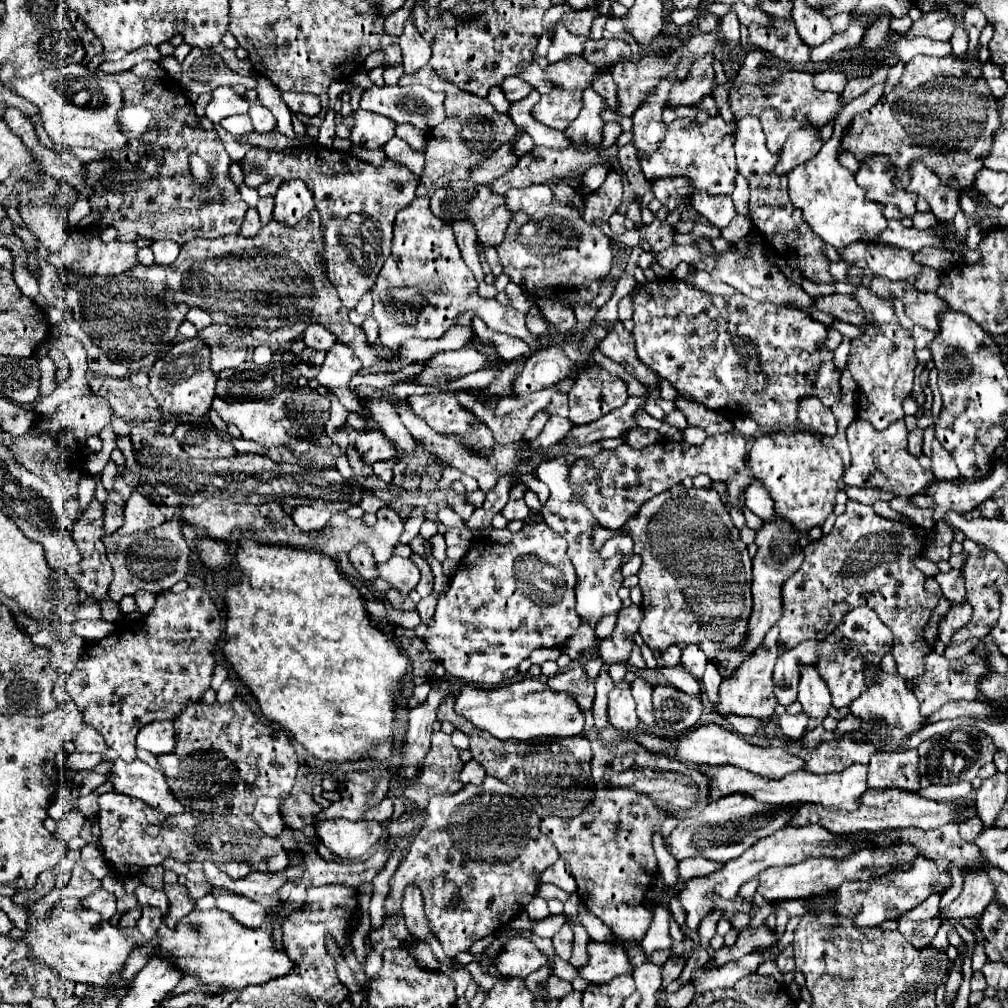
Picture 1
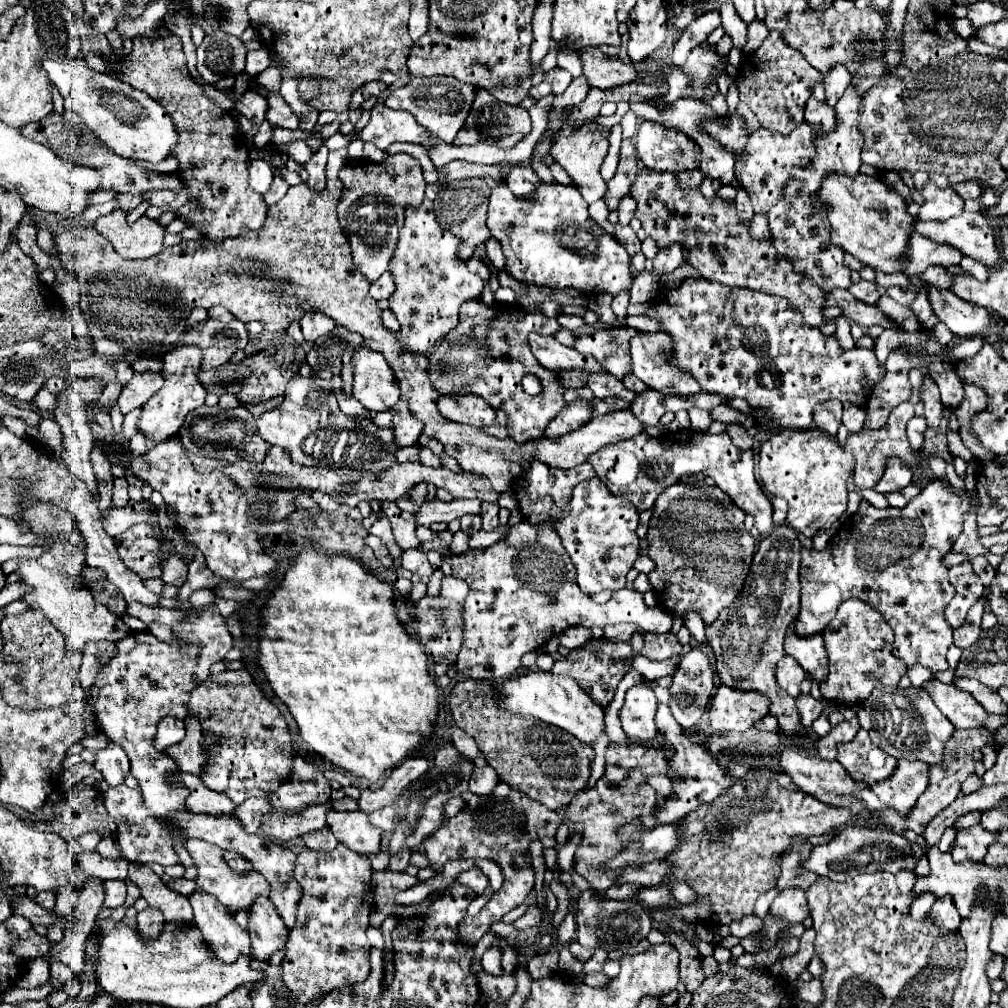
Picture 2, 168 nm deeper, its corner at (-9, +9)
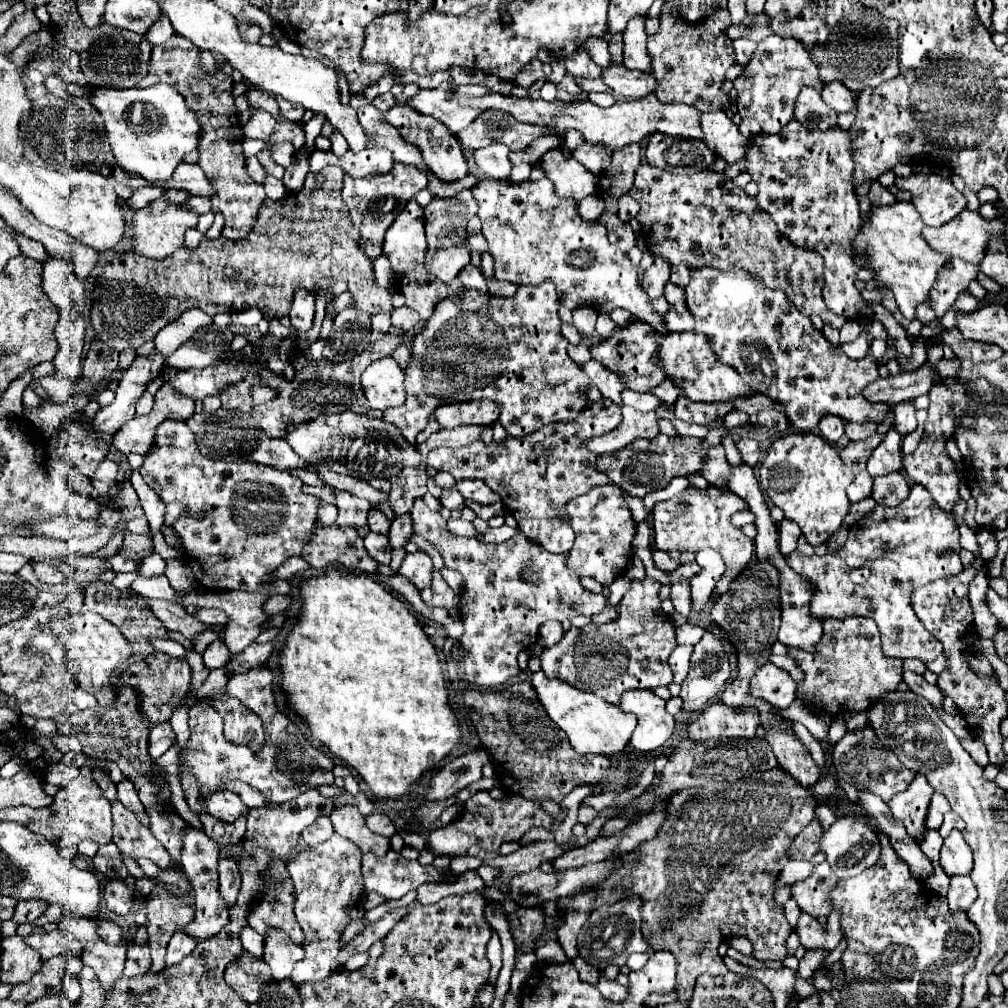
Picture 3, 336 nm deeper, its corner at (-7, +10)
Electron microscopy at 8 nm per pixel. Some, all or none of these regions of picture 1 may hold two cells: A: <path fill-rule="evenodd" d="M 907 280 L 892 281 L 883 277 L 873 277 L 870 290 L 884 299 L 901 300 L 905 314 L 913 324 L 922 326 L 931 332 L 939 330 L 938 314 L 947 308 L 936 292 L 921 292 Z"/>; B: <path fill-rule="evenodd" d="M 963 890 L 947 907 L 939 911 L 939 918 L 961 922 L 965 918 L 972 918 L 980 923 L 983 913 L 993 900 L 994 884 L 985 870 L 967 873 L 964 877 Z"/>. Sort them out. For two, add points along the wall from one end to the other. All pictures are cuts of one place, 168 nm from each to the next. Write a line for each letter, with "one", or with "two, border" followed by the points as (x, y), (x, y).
A: one
B: one

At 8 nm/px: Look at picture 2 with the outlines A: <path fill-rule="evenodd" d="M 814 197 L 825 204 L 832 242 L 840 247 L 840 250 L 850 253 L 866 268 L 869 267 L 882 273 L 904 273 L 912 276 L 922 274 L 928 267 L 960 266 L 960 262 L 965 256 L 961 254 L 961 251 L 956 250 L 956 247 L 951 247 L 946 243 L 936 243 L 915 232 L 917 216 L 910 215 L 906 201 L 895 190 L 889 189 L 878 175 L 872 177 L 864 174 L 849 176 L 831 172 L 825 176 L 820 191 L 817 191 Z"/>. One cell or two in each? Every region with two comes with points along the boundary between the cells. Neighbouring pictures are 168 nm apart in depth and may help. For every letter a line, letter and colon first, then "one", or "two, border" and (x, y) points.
A: two, border (914, 232), (908, 240), (906, 259), (902, 267), (903, 272)

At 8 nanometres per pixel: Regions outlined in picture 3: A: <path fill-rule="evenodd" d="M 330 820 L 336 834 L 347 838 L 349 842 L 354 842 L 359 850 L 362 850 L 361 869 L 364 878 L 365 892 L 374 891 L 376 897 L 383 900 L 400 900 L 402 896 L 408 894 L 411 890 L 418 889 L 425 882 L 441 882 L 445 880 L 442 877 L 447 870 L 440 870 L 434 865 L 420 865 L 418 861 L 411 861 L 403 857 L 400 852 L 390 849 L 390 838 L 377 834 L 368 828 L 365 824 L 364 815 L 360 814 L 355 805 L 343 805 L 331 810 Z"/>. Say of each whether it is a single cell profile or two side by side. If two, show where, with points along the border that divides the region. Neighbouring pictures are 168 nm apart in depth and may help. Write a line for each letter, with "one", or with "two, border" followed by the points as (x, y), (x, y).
A: two, border (389, 848), (380, 856), (370, 852), (363, 853)

